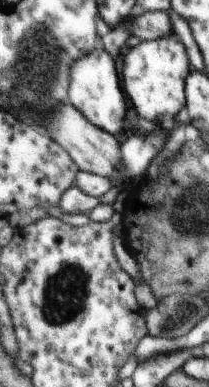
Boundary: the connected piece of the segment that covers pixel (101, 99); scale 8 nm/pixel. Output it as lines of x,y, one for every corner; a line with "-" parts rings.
105,48
95,49
85,57
75,59
73,67
69,67
68,102
81,112
101,131
108,131
109,135
117,135
123,129
123,117
125,117
125,95
119,85
119,75
113,56
109,55

